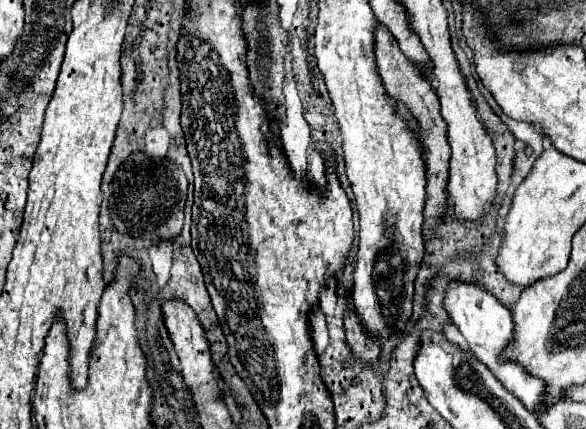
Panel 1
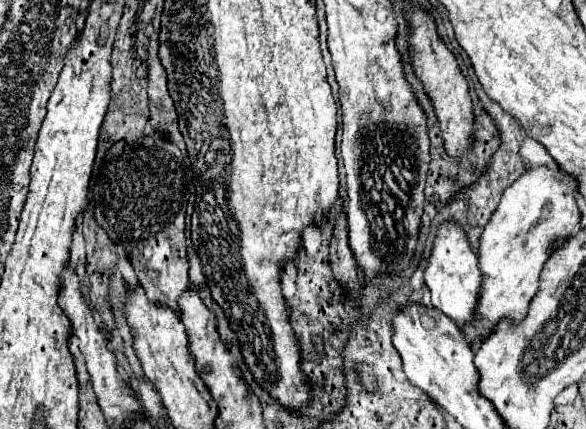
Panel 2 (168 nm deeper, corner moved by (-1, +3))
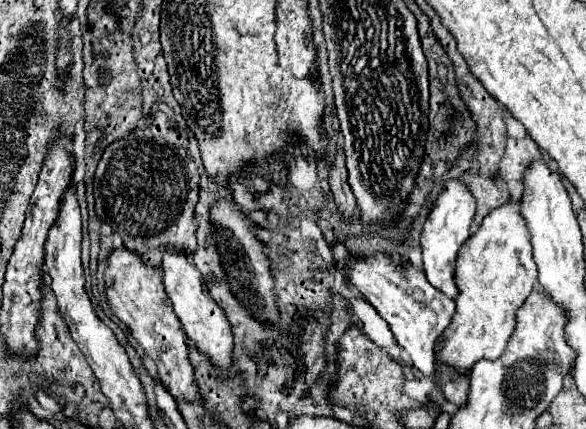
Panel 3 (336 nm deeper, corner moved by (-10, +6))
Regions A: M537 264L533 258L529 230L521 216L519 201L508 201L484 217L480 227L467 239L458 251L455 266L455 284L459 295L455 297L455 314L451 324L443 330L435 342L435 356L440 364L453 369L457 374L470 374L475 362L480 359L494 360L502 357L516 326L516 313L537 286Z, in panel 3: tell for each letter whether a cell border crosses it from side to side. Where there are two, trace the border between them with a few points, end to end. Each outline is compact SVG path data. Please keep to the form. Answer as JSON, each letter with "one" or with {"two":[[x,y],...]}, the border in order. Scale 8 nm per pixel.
{"A":"one"}

